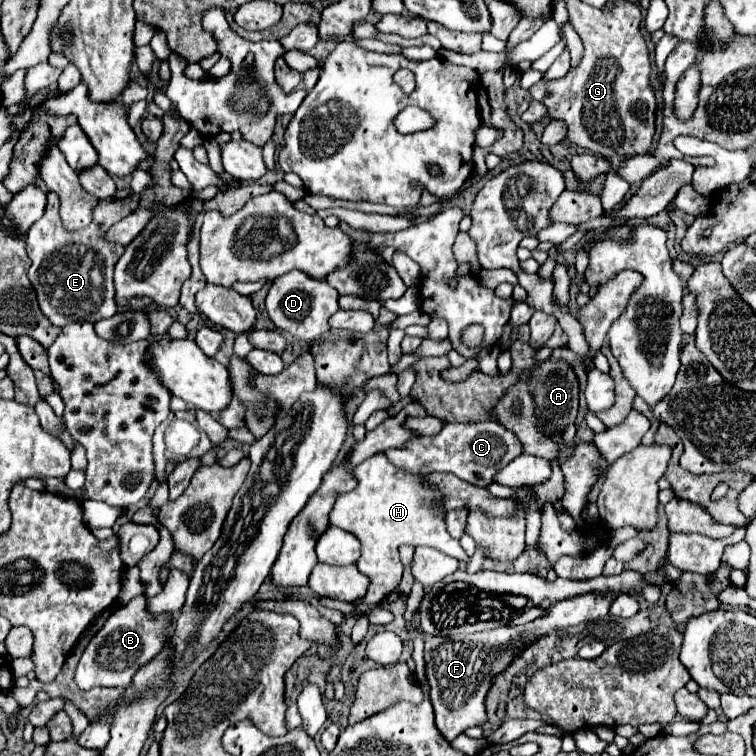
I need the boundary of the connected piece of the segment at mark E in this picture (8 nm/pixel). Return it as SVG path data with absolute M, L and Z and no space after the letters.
M121 189L95 207L95 217L89 227L67 231L59 215L59 197L49 191L45 215L37 223L33 223L25 237L25 243L27 255L33 261L33 265L29 267L29 281L37 293L41 313L53 325L63 327L65 323L81 319L97 323L117 313L117 301L113 295L113 267L121 257L123 247L103 241L103 233L117 221L131 215L137 205L139 195L135 195L131 189Z

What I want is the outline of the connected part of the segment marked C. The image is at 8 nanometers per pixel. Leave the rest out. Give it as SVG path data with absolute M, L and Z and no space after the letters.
M497 421L445 423L441 433L431 437L417 437L407 443L405 449L389 449L385 451L385 455L395 467L403 467L413 475L447 471L457 473L457 477L477 487L489 487L491 483L495 483L495 475L521 455L521 443L517 435L513 435L513 431L501 427L501 423Z

